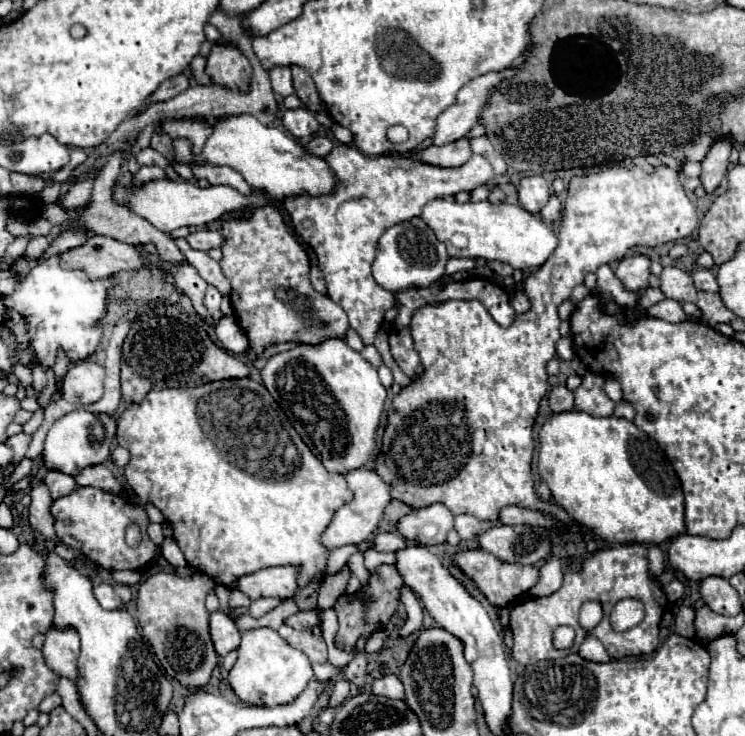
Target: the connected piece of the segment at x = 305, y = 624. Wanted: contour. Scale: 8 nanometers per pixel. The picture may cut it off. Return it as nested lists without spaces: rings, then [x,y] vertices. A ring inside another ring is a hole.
[[[311,608],[311,610],[299,610],[297,614],[293,614],[291,618],[285,620],[285,624],[297,628],[297,630],[309,630],[313,626],[321,626],[321,618],[319,618],[319,610]]]

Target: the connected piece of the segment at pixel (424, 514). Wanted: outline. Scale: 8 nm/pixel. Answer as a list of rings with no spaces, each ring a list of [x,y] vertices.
[[[433,504],[427,508],[417,508],[411,514],[403,516],[399,520],[399,532],[403,538],[407,538],[413,544],[421,544],[421,546],[433,546],[433,544],[443,544],[447,538],[447,532],[453,528],[453,514],[449,508],[441,506],[441,504]]]

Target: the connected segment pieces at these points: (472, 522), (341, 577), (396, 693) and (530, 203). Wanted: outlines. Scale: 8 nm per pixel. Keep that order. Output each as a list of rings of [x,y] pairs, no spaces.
[[[461,514],[461,516],[455,516],[455,530],[459,532],[459,536],[463,540],[469,540],[469,538],[475,538],[481,534],[483,526],[477,518],[469,516],[469,514]]]
[[[345,564],[339,572],[327,576],[327,578],[323,580],[321,588],[319,588],[319,602],[317,602],[317,606],[319,606],[321,610],[331,608],[331,606],[337,602],[337,598],[345,592],[349,578],[351,578],[351,570],[349,570],[347,564]]]
[[[387,674],[387,676],[381,676],[381,678],[373,680],[369,690],[371,690],[371,694],[385,696],[385,698],[391,698],[391,700],[403,700],[405,698],[403,684],[395,674]]]
[[[527,176],[519,184],[519,204],[529,214],[539,214],[549,196],[549,184],[543,176]]]

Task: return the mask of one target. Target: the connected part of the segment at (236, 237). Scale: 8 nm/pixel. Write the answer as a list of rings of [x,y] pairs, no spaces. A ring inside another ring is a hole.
[[[265,206],[253,210],[251,218],[239,218],[239,220],[229,220],[221,228],[225,234],[225,244],[221,246],[223,258],[221,258],[221,268],[225,276],[231,280],[231,302],[235,310],[235,318],[243,332],[249,338],[249,346],[261,356],[263,350],[271,344],[317,344],[325,342],[325,338],[345,338],[349,322],[345,310],[337,306],[329,296],[319,294],[313,290],[309,282],[309,256],[303,250],[303,246],[297,242],[297,238],[287,230],[283,224],[283,218],[277,210]],[[291,304],[305,304],[305,316]]]

